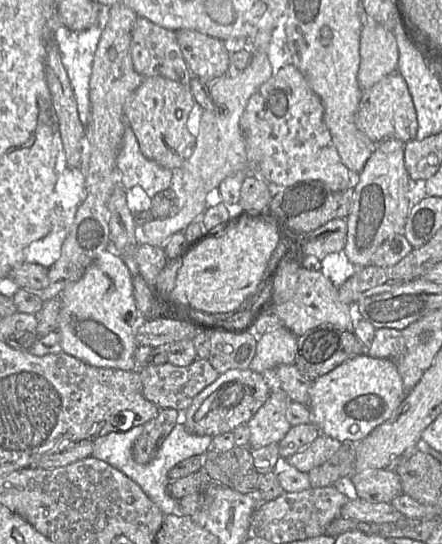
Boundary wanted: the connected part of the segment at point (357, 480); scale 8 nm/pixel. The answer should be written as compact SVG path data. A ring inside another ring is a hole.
M370 469L350 477L358 498L372 503L391 503L403 494L401 479L393 469Z

